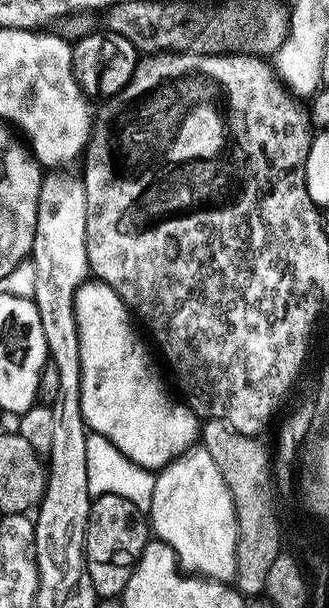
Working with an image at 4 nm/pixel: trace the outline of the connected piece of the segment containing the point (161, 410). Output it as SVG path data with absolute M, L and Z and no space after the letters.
M84 282L84 284L74 289L75 294L75 321L77 322L77 330L79 331L79 349L81 350L81 414L83 421L87 423L88 429L92 433L96 432L96 437L107 440L113 446L117 446L117 450L121 450L121 454L125 454L135 464L140 464L148 470L163 470L169 464L180 459L192 447L190 446L201 432L201 420L196 416L186 403L174 400L173 397L167 396L167 388L163 385L163 380L159 377L159 368L151 361L151 356L147 353L147 348L143 345L141 337L135 333L135 328L131 325L133 321L132 313L126 304L118 296L117 293L107 284L102 282Z

